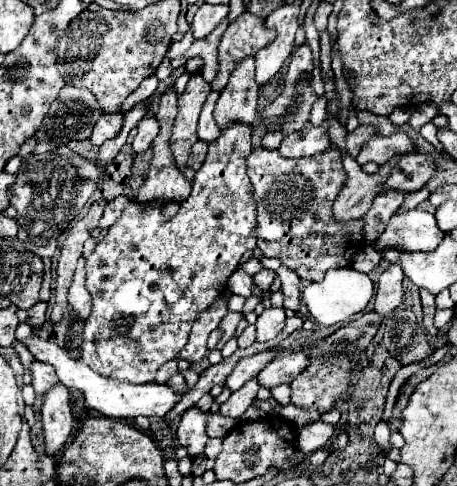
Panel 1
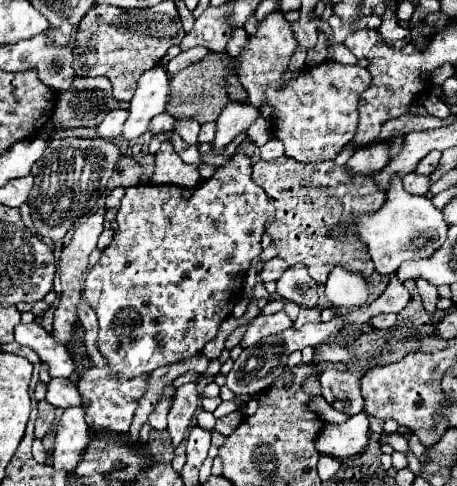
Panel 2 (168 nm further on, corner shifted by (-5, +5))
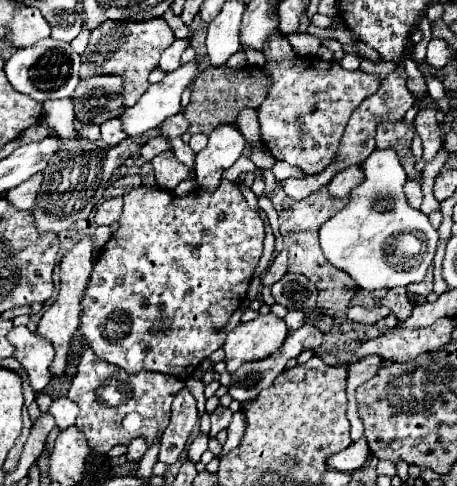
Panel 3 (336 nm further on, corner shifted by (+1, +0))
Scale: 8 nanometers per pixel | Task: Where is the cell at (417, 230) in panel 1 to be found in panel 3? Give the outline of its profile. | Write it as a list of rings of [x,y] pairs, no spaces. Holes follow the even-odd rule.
[[[390,148],[374,150],[362,164],[364,182],[352,190],[350,202],[320,228],[320,248],[330,264],[348,272],[360,288],[394,288],[422,282],[432,264],[440,234],[428,216],[410,208],[402,186],[406,172]]]

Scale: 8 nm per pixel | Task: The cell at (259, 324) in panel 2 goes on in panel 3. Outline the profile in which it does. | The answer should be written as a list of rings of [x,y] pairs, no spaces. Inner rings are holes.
[[[272,312],[266,316],[260,314],[252,322],[240,322],[236,330],[228,332],[222,346],[226,352],[226,370],[232,374],[242,362],[270,356],[276,348],[280,348],[286,334],[288,328],[284,320],[274,316]]]

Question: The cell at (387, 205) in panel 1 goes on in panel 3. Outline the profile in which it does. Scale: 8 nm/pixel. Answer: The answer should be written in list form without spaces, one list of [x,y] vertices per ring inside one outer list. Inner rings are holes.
[[[408,178],[404,184],[404,194],[412,202],[412,208],[420,208],[422,204],[422,192],[420,192],[420,182]]]

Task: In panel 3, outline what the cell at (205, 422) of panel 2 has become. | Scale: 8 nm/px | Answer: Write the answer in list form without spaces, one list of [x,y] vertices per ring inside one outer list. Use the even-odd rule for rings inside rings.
[[[200,432],[194,440],[192,440],[192,444],[190,444],[190,450],[188,450],[188,458],[192,460],[192,462],[200,462],[200,456],[208,450],[208,434],[204,434],[204,432]]]

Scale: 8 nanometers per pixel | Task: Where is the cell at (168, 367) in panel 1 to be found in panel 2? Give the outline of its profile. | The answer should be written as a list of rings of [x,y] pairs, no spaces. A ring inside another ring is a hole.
[[[172,385],[164,389],[164,395],[162,395],[158,407],[152,411],[152,415],[150,415],[150,419],[148,419],[148,425],[150,425],[152,429],[156,429],[156,431],[166,429],[166,415],[168,415],[168,405],[170,405],[168,399],[170,399],[170,395],[172,395]]]

